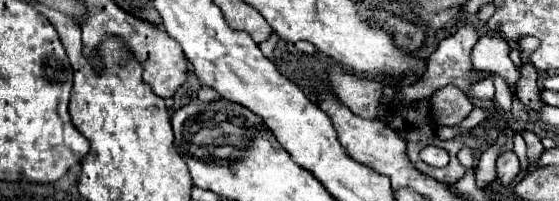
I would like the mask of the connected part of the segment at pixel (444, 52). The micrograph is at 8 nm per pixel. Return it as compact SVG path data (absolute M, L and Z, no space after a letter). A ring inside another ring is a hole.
M462 21L460 27L458 27L458 31L456 31L456 35L450 35L450 37L442 39L440 45L438 45L438 49L430 55L430 61L428 61L428 67L426 67L426 73L422 75L422 79L416 81L414 85L404 87L400 93L396 93L396 97L402 95L402 97L406 97L408 101L428 99L428 97L432 97L434 91L438 91L440 87L446 87L446 85L450 85L450 83L456 85L456 87L460 87L464 93L468 93L470 83L476 81L474 77L468 75L468 71L472 69L470 51L472 51L472 47L474 47L476 41L478 41L478 31L476 31L474 23L470 23L470 21Z

